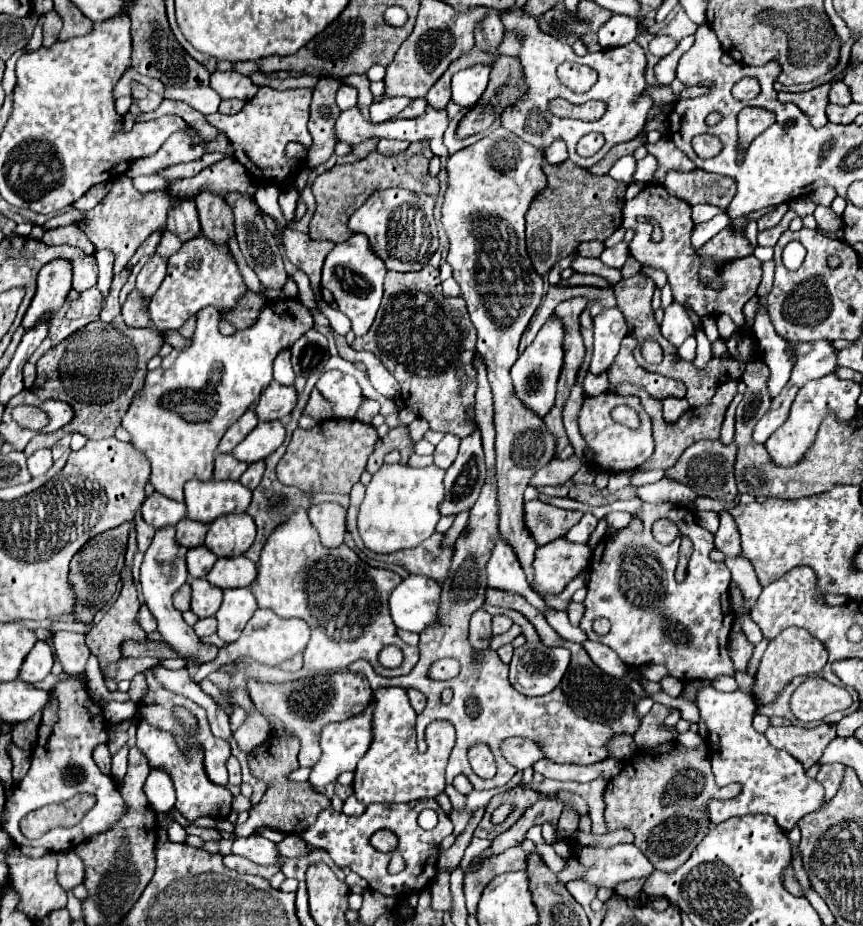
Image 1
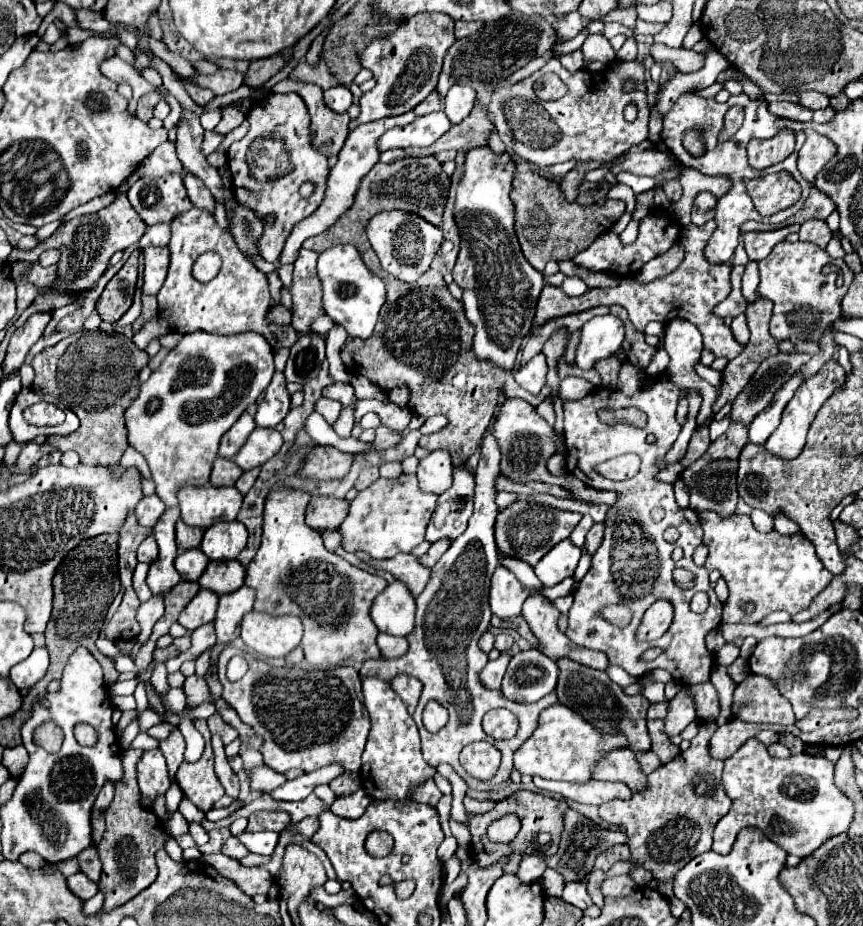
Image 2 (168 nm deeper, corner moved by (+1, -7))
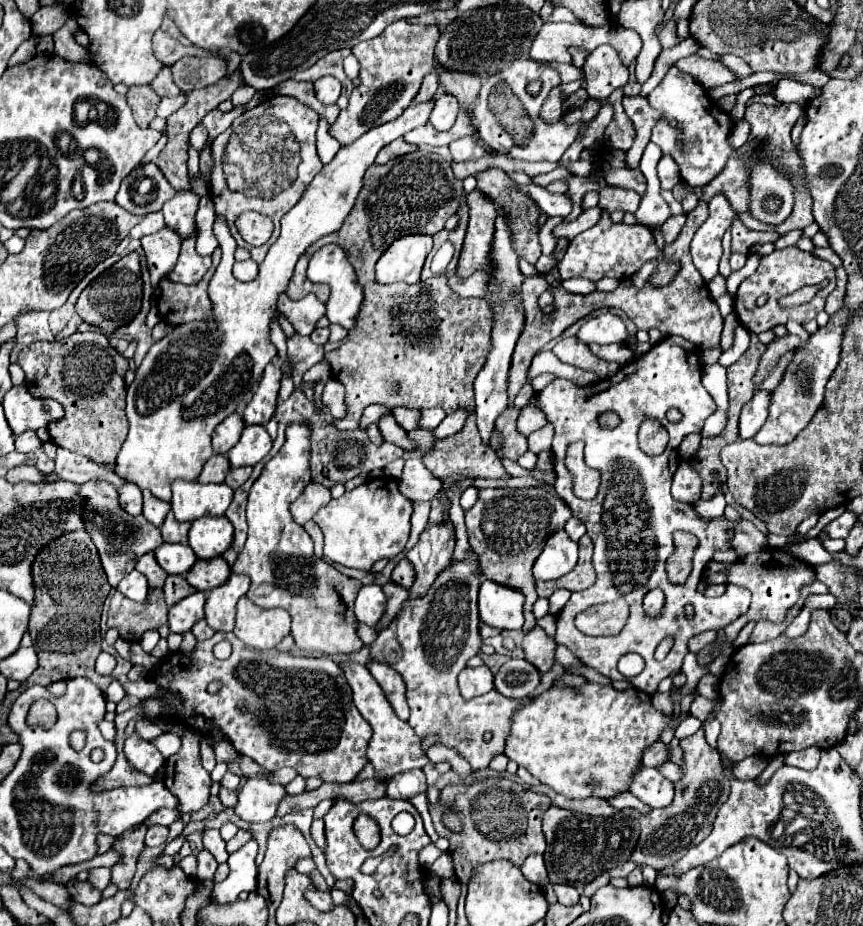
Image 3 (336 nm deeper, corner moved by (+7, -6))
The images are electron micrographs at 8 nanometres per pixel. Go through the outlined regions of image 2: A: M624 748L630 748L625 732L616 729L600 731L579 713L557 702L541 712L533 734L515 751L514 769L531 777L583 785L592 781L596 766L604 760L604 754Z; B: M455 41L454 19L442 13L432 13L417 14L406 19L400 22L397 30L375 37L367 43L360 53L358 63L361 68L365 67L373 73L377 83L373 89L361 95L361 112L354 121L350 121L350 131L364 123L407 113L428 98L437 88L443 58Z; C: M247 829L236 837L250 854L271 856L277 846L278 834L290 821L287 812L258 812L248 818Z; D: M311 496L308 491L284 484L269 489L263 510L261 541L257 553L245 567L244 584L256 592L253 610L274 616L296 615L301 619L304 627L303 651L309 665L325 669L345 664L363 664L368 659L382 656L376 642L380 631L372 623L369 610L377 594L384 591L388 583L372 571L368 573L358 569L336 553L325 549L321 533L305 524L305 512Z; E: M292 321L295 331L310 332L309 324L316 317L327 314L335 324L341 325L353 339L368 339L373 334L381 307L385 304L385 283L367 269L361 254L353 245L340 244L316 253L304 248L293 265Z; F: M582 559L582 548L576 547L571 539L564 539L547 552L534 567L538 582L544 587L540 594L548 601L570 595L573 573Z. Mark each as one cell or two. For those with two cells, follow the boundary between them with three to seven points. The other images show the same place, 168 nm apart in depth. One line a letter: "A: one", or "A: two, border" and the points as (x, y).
A: one
B: one
C: two, border (244, 832), (274, 831), (278, 833)
D: one
E: two, border (319, 254), (315, 269), (321, 284), (321, 303), (325, 313)
F: two, border (571, 578), (568, 577), (556, 584), (544, 587)

